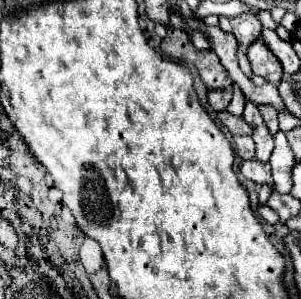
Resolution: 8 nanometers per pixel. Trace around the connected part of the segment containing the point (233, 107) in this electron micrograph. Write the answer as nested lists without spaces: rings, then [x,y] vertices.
[[[233,84],[233,100],[231,100],[231,104],[227,106],[227,110],[229,110],[231,114],[241,116],[241,114],[243,114],[243,102],[245,102],[245,98],[243,98],[241,90],[237,88],[237,84]]]

